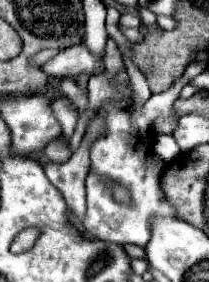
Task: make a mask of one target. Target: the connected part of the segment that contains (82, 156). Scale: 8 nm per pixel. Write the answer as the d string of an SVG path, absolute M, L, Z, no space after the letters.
M96 116L84 134L84 140L80 148L72 154L72 158L64 164L44 164L44 172L48 180L62 192L66 198L70 210L74 214L84 216L86 212L86 190L84 190L84 180L90 170L90 144L104 132L106 124L102 116Z

